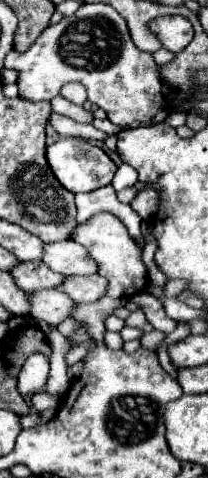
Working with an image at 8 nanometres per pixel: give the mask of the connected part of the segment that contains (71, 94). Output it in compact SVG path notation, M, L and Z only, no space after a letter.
M66 83L62 89L60 89L60 95L68 101L74 101L76 105L84 105L86 99L88 99L88 93L84 89L82 83Z

